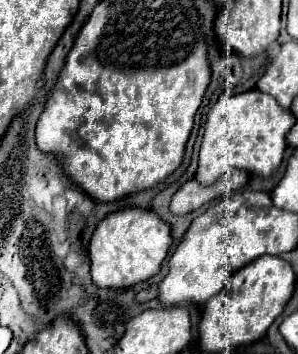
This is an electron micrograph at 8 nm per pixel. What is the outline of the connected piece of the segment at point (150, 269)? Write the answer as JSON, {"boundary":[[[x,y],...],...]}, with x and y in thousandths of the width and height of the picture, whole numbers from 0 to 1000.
{"boundary":[[[416,588],[362,605],[315,650],[295,689],[302,780],[329,814],[436,814],[537,768],[577,689],[570,638],[510,593]]]}

